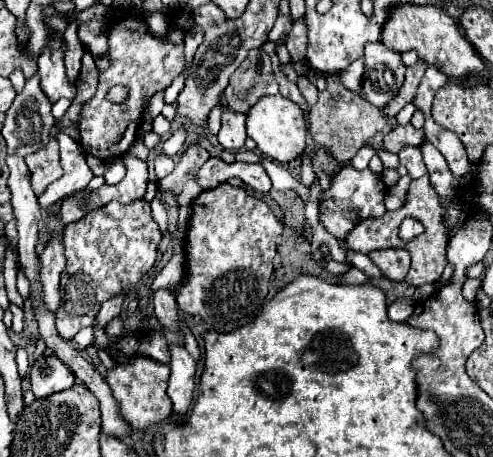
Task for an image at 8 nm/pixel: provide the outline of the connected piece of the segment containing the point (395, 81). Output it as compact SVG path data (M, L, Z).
M382 41L368 43L366 51L366 71L364 71L364 89L362 95L376 107L386 107L400 91L404 83L406 65L398 51L386 47Z

